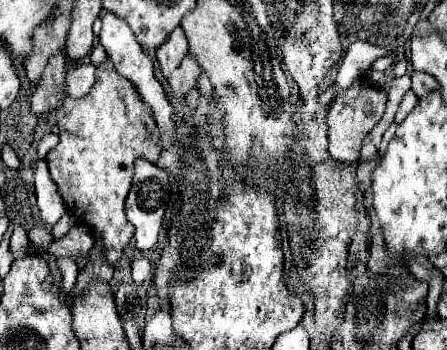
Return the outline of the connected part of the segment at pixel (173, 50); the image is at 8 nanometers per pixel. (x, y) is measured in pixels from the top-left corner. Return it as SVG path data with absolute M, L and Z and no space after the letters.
M175 27L167 35L167 39L157 47L157 59L159 59L161 71L165 77L179 67L179 63L187 55L187 51L189 51L187 49L187 37L185 37L181 27Z

